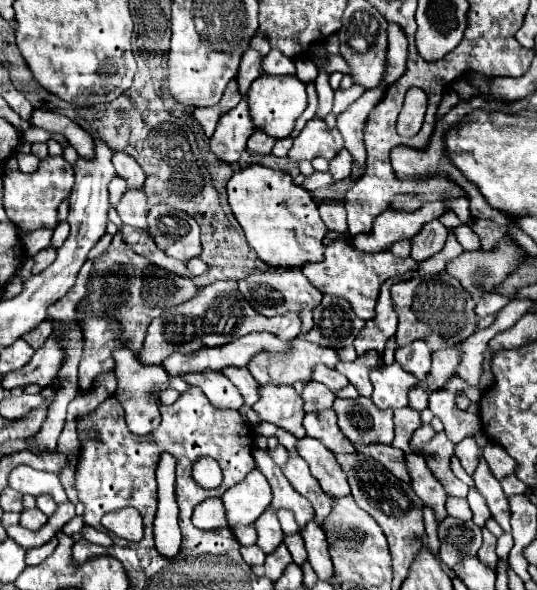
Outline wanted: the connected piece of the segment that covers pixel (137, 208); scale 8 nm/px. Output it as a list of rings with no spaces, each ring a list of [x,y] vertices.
[[[132,188],[124,194],[124,198],[120,200],[120,204],[116,207],[118,216],[124,224],[130,224],[138,230],[146,228],[146,216],[150,210],[148,204],[148,196],[144,192],[144,188]]]

